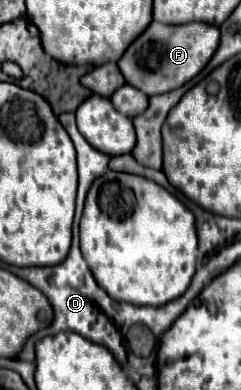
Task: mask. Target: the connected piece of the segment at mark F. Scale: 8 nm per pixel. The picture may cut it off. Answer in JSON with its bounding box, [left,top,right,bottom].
[119,21,219,95]

